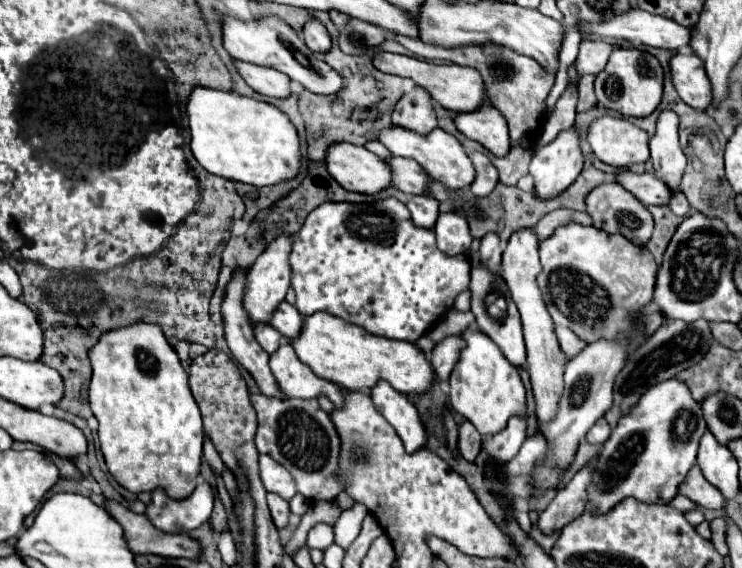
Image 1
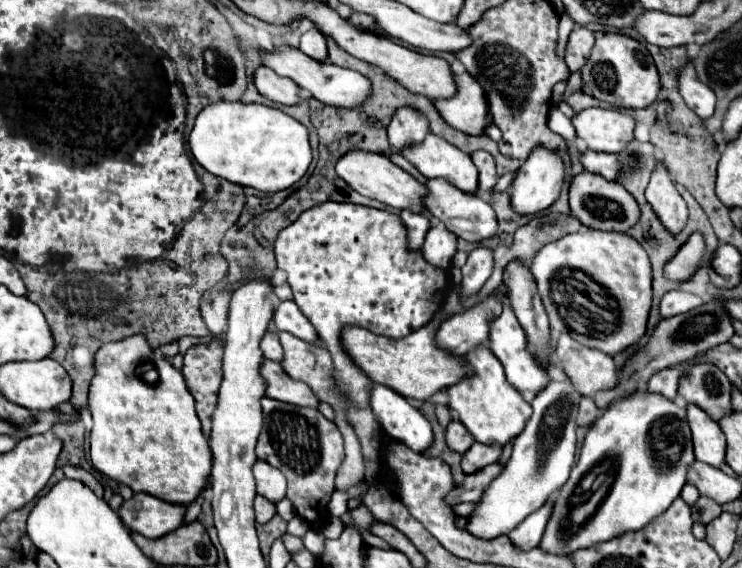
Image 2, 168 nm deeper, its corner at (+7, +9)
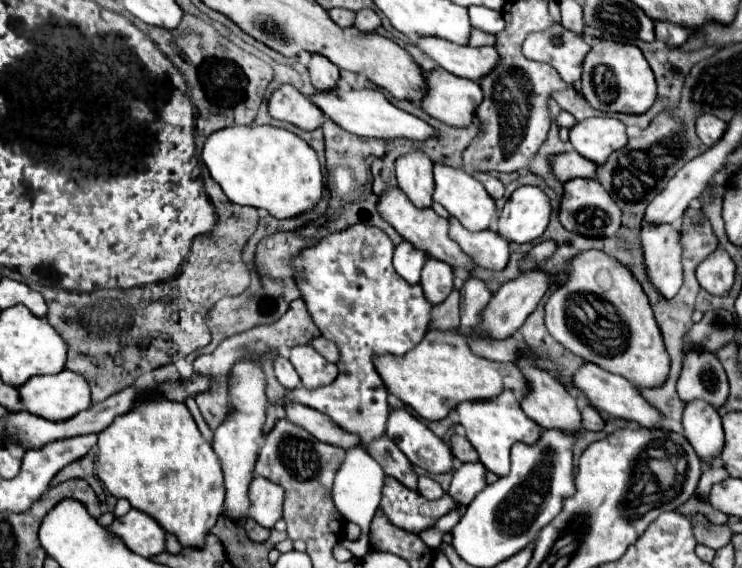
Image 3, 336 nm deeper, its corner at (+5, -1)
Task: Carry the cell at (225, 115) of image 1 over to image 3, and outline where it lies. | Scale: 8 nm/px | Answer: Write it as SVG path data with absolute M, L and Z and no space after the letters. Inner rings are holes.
M257 124L223 128L207 138L203 162L233 204L263 208L277 220L301 216L323 198L325 184L315 150L283 128Z

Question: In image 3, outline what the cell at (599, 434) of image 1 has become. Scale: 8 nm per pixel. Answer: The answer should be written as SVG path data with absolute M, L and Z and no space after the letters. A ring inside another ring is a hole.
M587 406L587 408L583 408L581 414L583 414L583 426L585 426L585 430L601 432L605 428L605 420L595 412L595 408Z

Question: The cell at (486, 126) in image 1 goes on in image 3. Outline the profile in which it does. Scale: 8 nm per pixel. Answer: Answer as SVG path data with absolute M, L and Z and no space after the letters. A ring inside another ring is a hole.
M443 68L427 72L421 108L429 116L451 126L469 126L481 100L483 92L477 82L449 74Z

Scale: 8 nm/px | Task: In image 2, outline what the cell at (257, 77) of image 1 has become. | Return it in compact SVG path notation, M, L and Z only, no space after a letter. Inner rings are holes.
M259 66L253 74L253 82L255 82L259 94L269 98L271 102L289 104L289 106L299 102L299 94L297 94L299 86L295 82L291 82L291 78L275 74L271 68Z

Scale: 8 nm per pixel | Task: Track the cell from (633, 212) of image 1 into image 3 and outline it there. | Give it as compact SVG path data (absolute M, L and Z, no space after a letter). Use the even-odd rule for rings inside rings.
M575 178L565 182L559 206L559 220L565 230L581 236L613 236L621 226L621 210L613 198L601 188L597 178Z

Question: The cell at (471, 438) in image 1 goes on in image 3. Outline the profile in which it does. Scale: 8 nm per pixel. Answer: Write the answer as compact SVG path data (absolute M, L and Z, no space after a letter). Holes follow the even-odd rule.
M453 434L453 436L449 438L449 446L451 446L453 456L455 456L459 462L477 462L477 460L479 460L475 448L471 446L471 442L469 442L465 436Z

